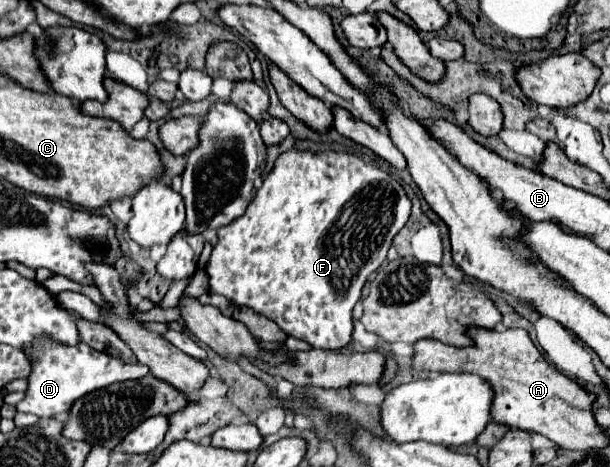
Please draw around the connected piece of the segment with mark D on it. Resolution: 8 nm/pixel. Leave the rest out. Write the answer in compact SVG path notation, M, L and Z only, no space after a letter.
M79 342L77 346L35 346L33 350L41 350L41 354L37 354L37 362L31 364L27 398L17 404L17 410L35 414L39 418L51 418L67 412L77 398L93 390L105 388L115 382L137 380L149 374L149 368L143 364L127 364L119 358L97 352L83 342Z

